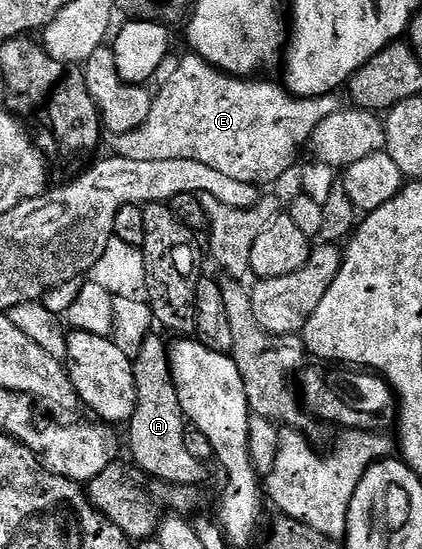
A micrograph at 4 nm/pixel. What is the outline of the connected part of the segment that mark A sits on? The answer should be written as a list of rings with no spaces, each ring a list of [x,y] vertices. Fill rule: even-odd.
[[[150,332],[136,356],[132,357],[137,405],[134,406],[133,416],[127,421],[129,448],[133,451],[134,462],[147,475],[166,480],[169,486],[189,486],[194,483],[193,476],[200,474],[203,464],[187,452],[187,421],[185,411],[181,409],[177,387],[173,385],[169,348],[156,334]]]

